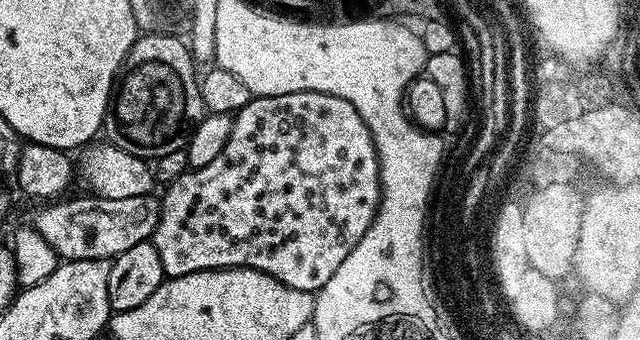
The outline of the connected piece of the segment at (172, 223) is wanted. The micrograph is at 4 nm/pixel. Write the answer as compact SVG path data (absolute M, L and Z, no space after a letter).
M297 91L296 93L286 93L285 95L269 95L268 97L252 96L251 101L245 103L238 112L234 114L231 122L231 130L229 137L223 147L221 147L221 155L217 155L217 159L213 159L213 163L205 163L205 167L197 167L196 169L188 168L187 173L183 173L167 190L161 194L161 204L159 207L159 222L156 225L153 236L153 243L157 247L157 255L161 255L161 267L167 277L180 277L181 275L189 275L190 273L200 273L201 271L209 271L210 269L256 269L262 273L267 273L273 279L277 279L281 283L285 283L285 287L293 287L297 291L305 291L314 294L321 287L325 287L325 283L329 283L329 279L333 279L333 271L337 271L337 267L341 267L341 263L345 263L345 255L349 255L349 251L353 251L353 247L357 247L357 243L365 235L365 231L369 229L375 212L379 209L379 199L381 190L379 188L379 156L375 153L375 144L369 135L369 131L365 127L365 123L361 119L361 115L357 115L357 111L353 107L353 103L349 103L345 99L341 99L332 93L318 93L317 91Z

